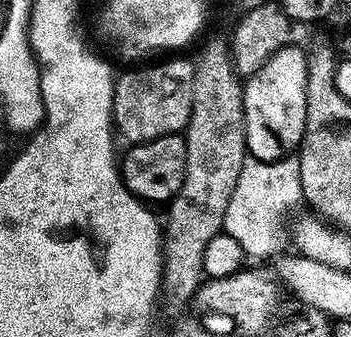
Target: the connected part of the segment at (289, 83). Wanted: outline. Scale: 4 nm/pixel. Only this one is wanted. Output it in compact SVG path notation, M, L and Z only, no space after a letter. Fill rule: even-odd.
M296 46L279 49L263 67L244 81L245 141L250 153L277 160L298 151L307 118L307 78L310 57Z

